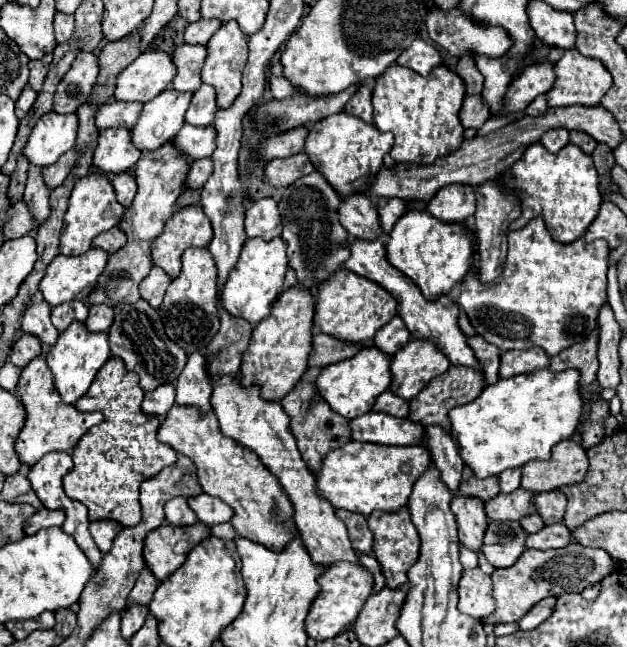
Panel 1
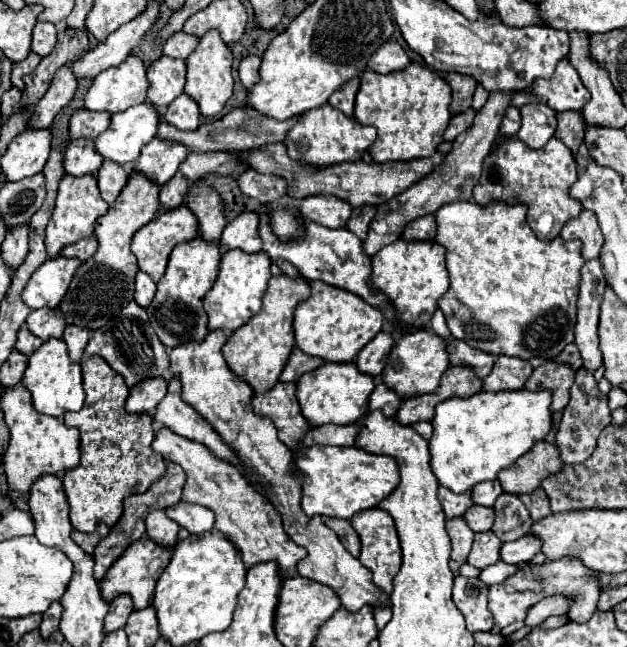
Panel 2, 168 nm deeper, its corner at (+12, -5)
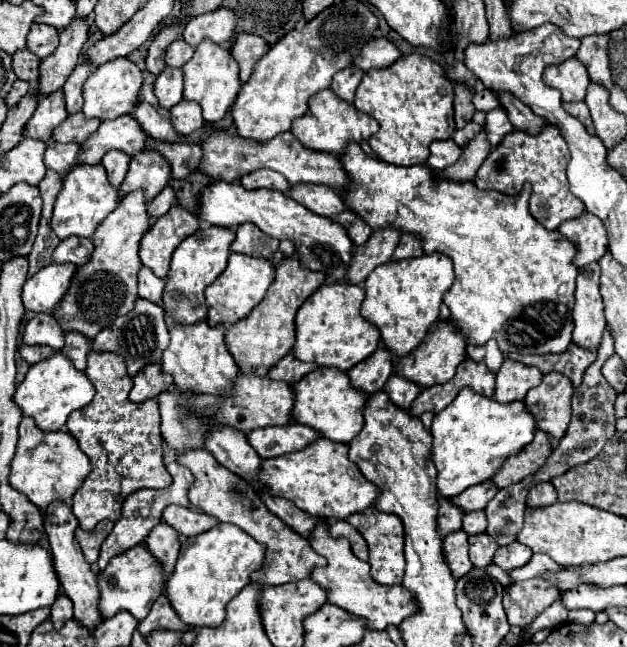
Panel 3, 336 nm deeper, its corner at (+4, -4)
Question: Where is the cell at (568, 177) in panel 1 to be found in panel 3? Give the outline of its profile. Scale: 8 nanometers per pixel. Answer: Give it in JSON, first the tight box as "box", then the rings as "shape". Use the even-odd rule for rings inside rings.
{"box":[474,125,586,231],"shape":[[[548,125],[538,135],[512,131],[508,133],[508,137],[504,137],[500,145],[496,145],[490,151],[484,165],[478,169],[474,183],[478,189],[496,189],[500,193],[514,195],[520,193],[524,181],[528,181],[532,185],[530,213],[548,231],[554,231],[564,221],[580,217],[586,209],[584,203],[578,197],[574,197],[568,189],[568,179],[566,179],[568,161],[570,161],[570,151],[556,125]]]}

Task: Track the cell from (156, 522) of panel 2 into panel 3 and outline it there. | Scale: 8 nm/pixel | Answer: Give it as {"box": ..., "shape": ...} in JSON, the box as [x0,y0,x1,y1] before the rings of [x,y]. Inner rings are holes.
{"box":[146,523,180,575],"shape":[[[158,523],[148,539],[146,539],[146,545],[148,549],[152,551],[152,555],[164,563],[164,575],[172,573],[174,565],[176,565],[176,559],[178,559],[178,553],[180,553],[180,539],[176,535],[176,529],[172,529],[168,523]]]}

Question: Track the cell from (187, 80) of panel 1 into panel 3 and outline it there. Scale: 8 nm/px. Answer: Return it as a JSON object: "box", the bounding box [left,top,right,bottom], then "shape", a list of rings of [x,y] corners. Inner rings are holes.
{"box":[154,67,184,109],"shape":[[[166,67],[154,81],[154,95],[164,109],[172,109],[182,99],[184,71],[176,67]]]}

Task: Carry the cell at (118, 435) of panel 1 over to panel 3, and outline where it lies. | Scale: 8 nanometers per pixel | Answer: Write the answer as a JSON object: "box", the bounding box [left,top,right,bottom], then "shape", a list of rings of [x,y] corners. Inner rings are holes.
{"box":[66,351,174,531],"shape":[[[96,351],[88,353],[86,375],[96,387],[96,397],[84,409],[68,417],[66,429],[76,437],[80,449],[92,463],[90,475],[72,497],[72,511],[78,517],[80,527],[84,531],[92,531],[102,519],[118,521],[124,499],[134,491],[164,489],[172,483],[162,457],[158,403],[148,399],[156,399],[160,393],[168,391],[174,379],[168,377],[160,365],[148,365],[148,369],[142,369],[132,383],[120,355]],[[128,393],[134,403],[128,399]]]}

